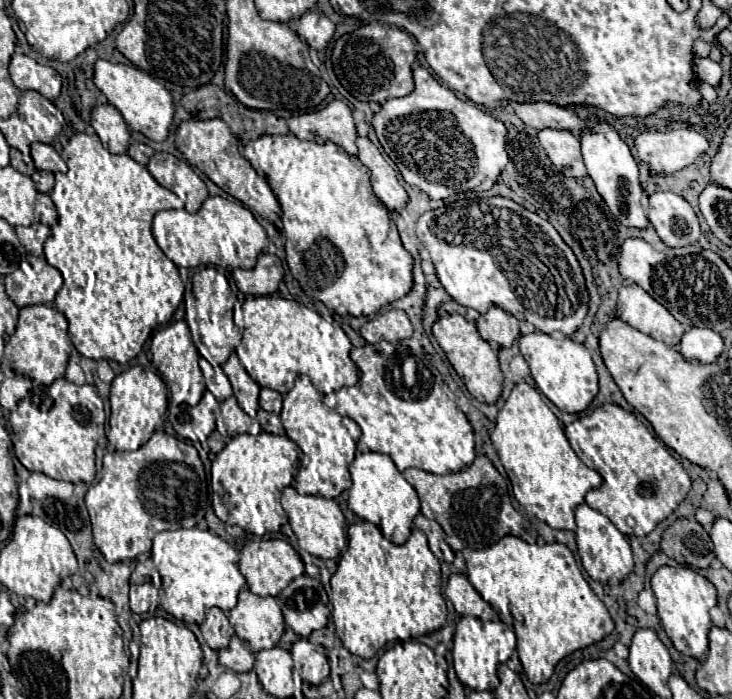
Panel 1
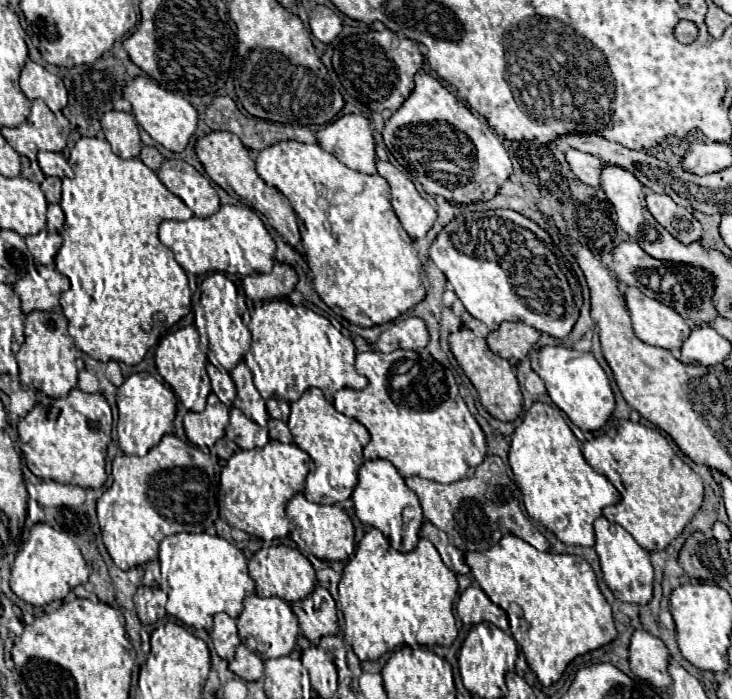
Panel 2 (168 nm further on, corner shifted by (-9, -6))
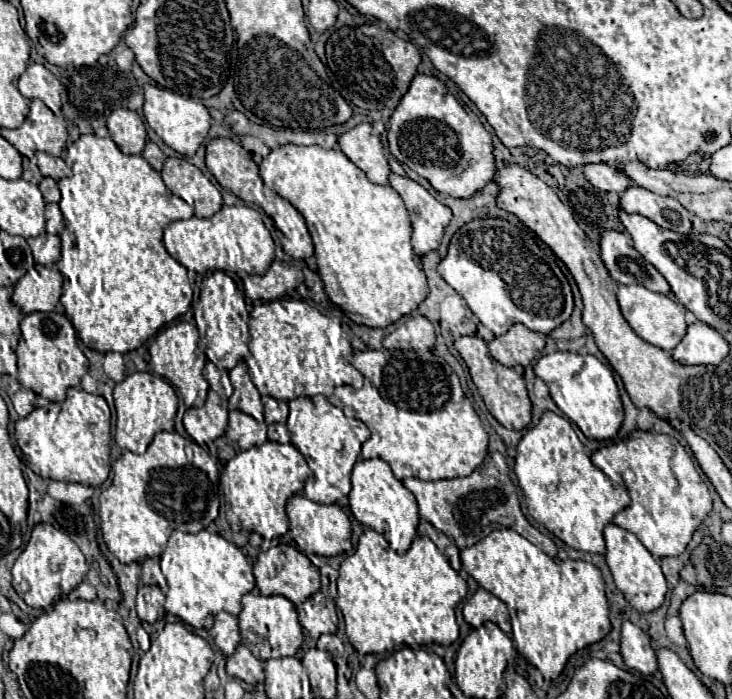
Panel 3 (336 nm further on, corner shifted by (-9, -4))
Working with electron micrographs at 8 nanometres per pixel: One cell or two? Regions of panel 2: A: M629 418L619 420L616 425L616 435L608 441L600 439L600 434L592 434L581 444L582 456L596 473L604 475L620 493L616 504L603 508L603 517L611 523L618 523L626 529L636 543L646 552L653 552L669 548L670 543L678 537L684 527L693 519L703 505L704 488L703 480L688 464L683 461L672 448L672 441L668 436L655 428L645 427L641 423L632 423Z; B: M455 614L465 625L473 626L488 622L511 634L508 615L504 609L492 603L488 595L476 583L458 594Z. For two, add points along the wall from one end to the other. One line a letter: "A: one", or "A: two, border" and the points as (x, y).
A: one
B: one

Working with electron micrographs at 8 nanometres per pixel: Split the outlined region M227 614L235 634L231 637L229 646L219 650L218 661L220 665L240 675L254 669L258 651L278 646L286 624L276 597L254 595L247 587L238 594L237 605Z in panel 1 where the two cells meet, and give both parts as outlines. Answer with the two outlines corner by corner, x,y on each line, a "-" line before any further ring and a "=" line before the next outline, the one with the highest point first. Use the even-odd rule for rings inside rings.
247,587
238,594
237,605
227,614
235,634
253,653
278,646
286,630
277,598
254,595
=
233,634
228,647
219,650
218,661
230,671
237,674
247,673
254,669
255,655
237,634

